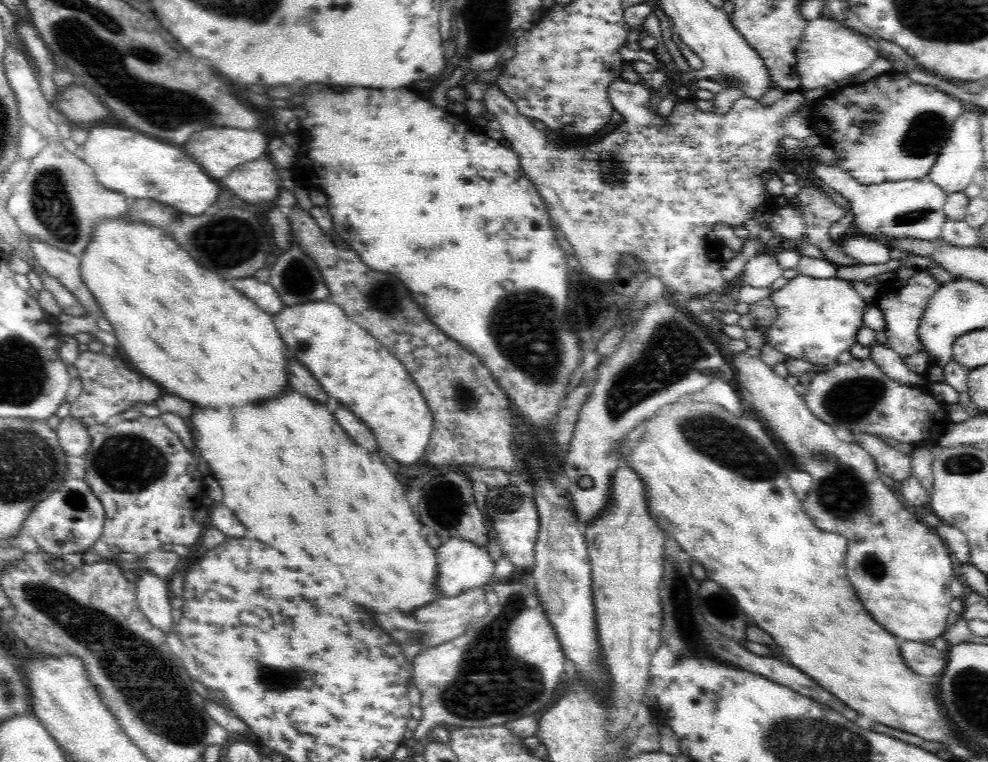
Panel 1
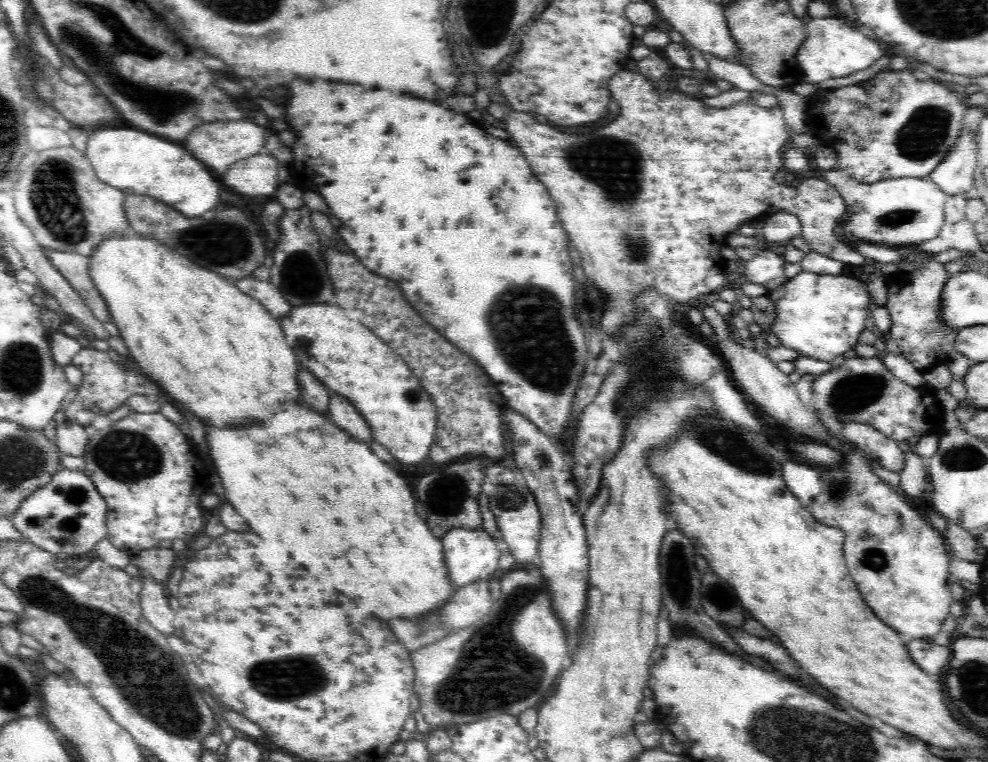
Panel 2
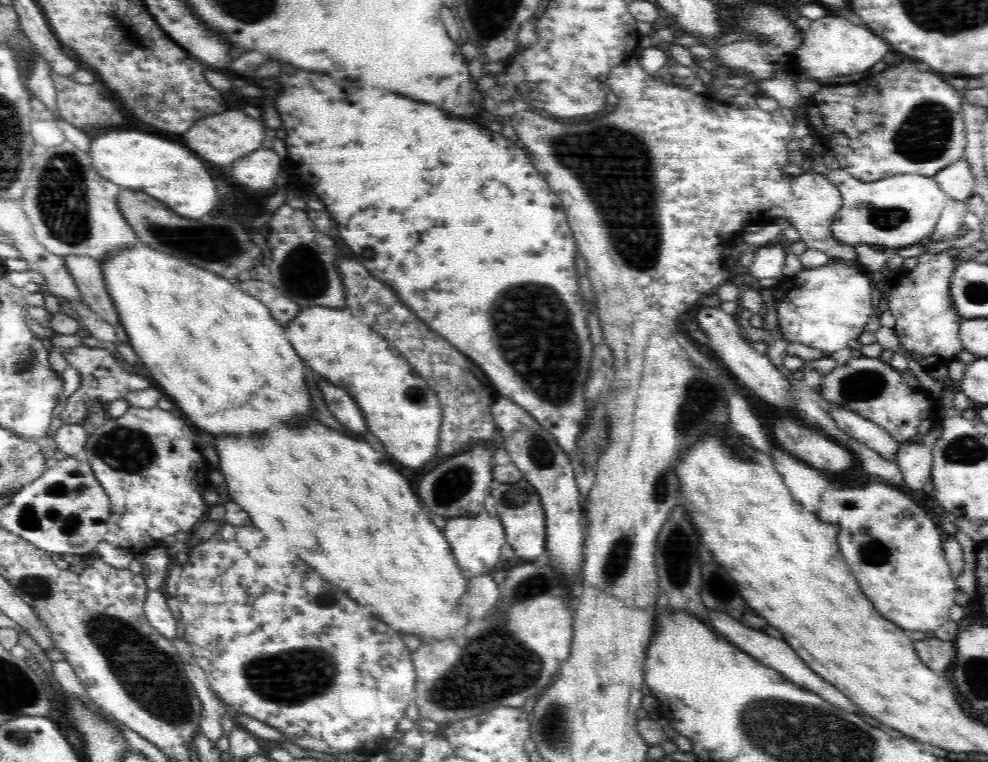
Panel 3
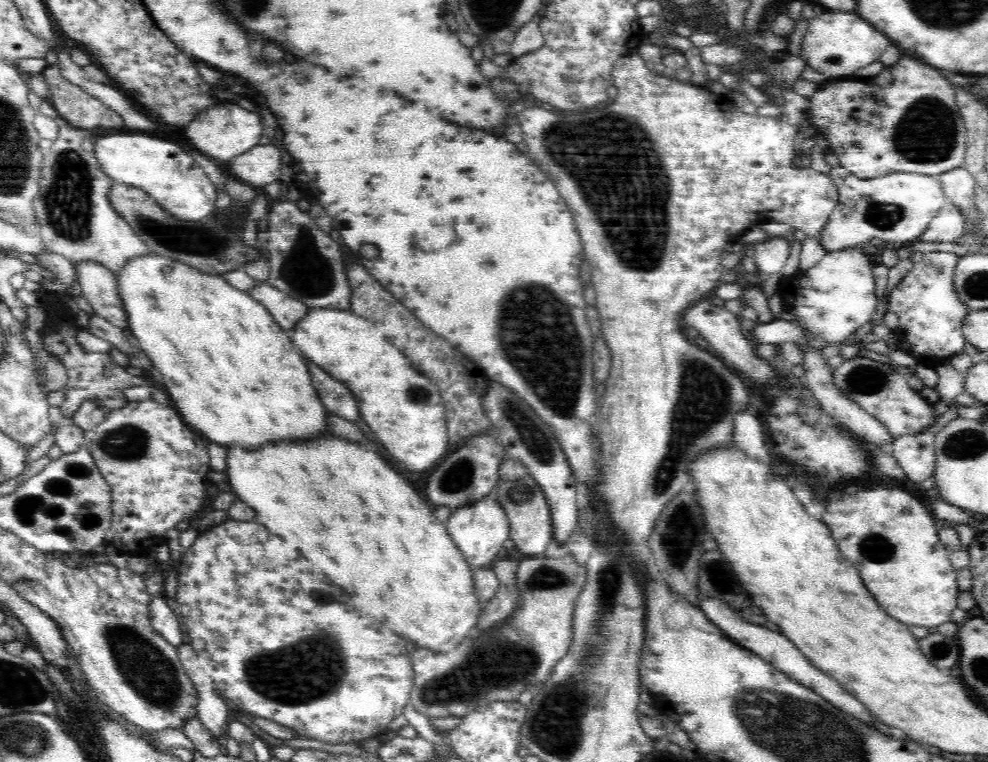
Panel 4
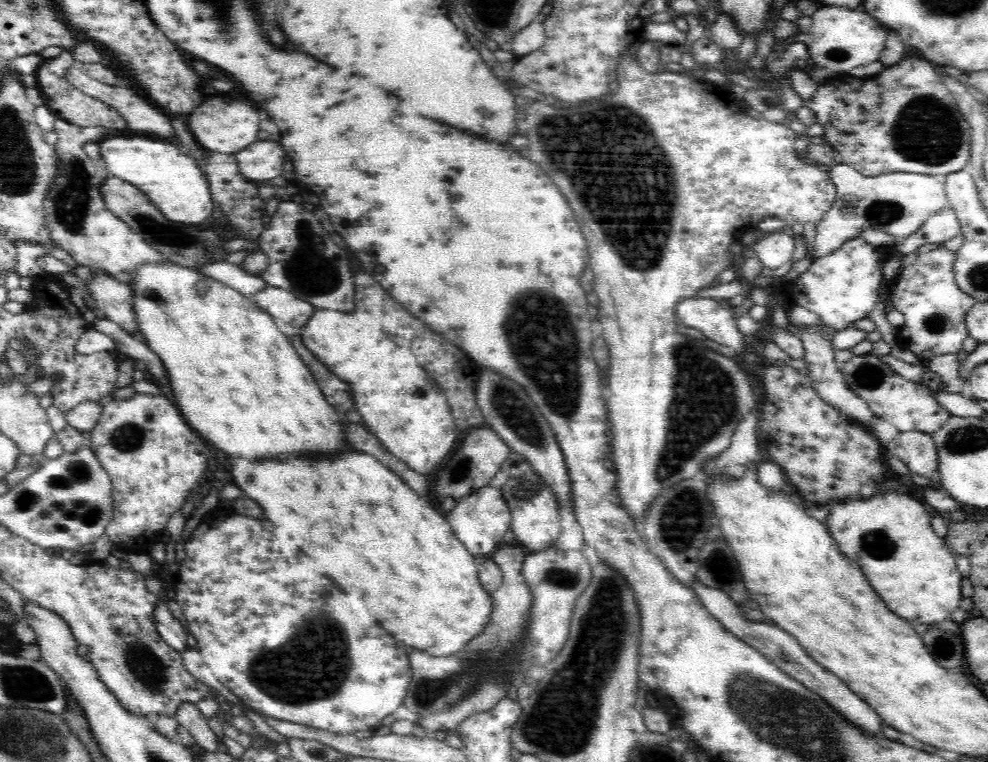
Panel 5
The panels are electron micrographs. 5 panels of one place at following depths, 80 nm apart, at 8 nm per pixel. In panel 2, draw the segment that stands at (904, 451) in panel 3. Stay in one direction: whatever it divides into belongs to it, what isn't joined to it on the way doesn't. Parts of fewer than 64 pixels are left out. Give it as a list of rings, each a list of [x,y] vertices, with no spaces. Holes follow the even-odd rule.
[[[908,450],[906,462],[901,472],[901,484],[899,491],[902,491],[912,498],[920,498],[925,493],[926,474],[928,474],[928,461]]]

